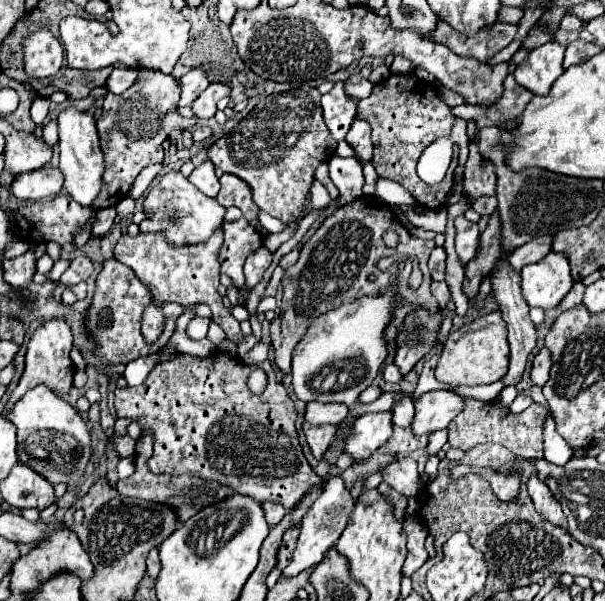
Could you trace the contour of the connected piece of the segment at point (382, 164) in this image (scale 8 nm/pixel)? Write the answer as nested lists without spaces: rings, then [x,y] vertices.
[[[412,73],[390,75],[382,83],[374,85],[374,91],[368,99],[362,99],[358,103],[358,115],[366,117],[366,121],[372,125],[374,167],[378,177],[400,183],[424,209],[444,207],[454,183],[454,169],[458,163],[458,145],[454,145],[454,157],[442,183],[428,185],[416,175],[416,163],[420,153],[438,137],[450,135],[452,125],[456,121],[456,115],[452,115],[450,107],[440,99],[436,89],[430,83],[420,81]]]

